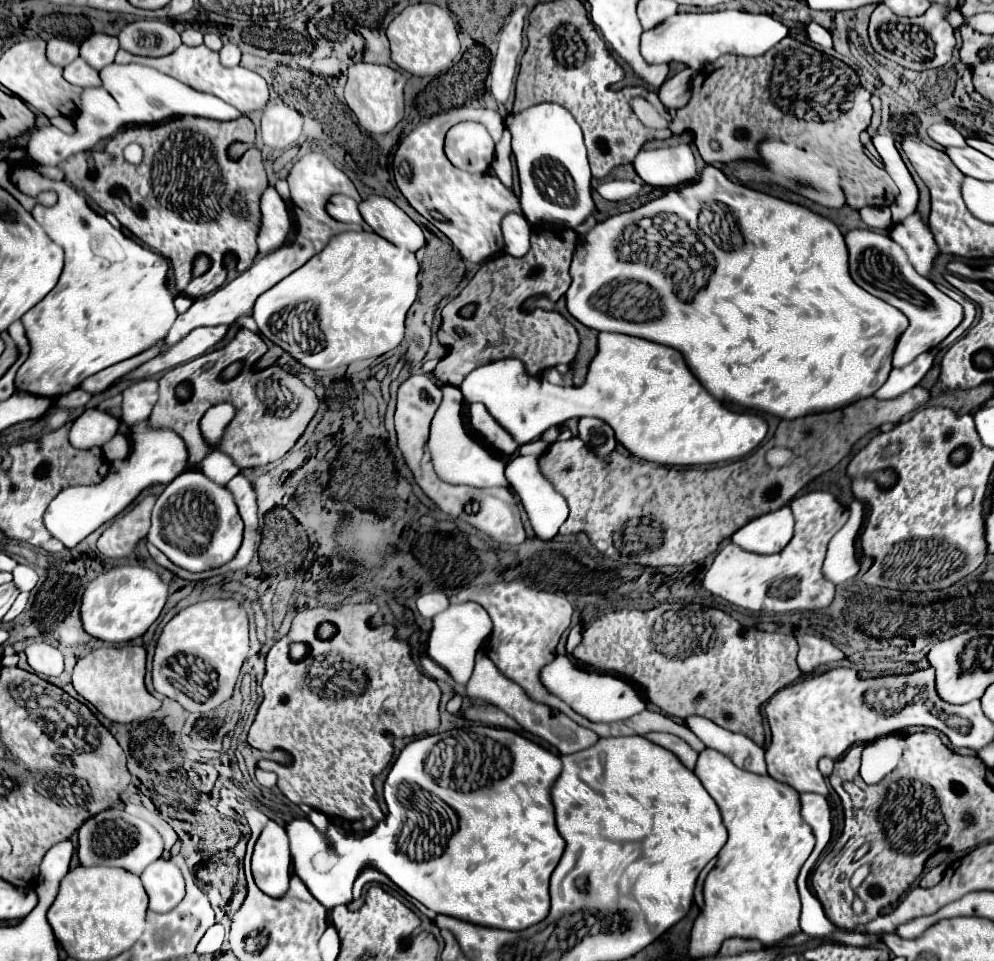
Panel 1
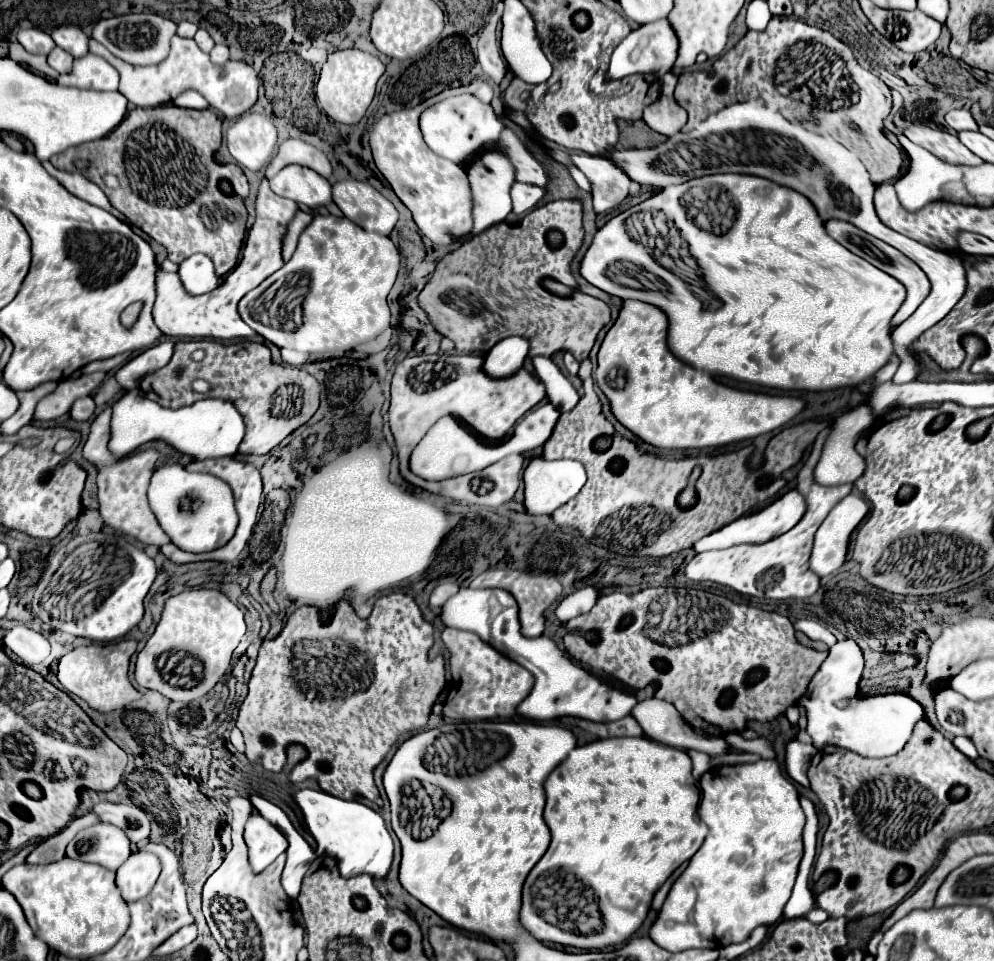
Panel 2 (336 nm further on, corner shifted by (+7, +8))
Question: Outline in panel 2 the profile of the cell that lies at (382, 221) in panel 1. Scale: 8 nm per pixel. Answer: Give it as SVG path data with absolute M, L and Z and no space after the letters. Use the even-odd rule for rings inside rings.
M354 179L338 181L332 187L332 195L340 211L362 229L380 235L392 233L398 221L398 211L372 185Z

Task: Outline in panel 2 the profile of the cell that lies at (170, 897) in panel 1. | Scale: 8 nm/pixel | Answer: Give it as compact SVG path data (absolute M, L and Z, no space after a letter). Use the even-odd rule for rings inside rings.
M136 851L118 869L116 885L126 901L138 901L152 891L160 871L160 859L154 853Z

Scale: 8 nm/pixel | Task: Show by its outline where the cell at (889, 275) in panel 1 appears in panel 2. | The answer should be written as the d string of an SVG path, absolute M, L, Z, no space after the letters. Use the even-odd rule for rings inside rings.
M838 219L826 221L826 231L828 231L828 235L830 235L832 239L836 239L836 241L838 241L840 245L844 245L848 251L852 251L854 255L866 259L868 263L872 263L874 267L882 269L884 273L892 275L894 279L898 279L898 281L906 287L906 291L908 291L906 301L904 301L904 305L898 309L898 313L894 315L894 319L892 319L892 327L898 327L900 323L904 323L904 321L916 311L916 307L920 307L920 303L930 295L930 281L928 281L926 273L924 273L914 261L910 261L906 255L902 255L900 251L896 251L894 247L886 245L884 241L880 241L880 239L876 239L876 237L872 237L872 235L866 235L864 231L860 231L860 229L854 227L852 223L838 221Z

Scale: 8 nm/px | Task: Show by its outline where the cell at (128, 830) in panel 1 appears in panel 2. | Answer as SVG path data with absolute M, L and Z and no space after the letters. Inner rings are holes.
M96 823L82 829L66 847L66 855L70 859L98 863L112 871L116 871L130 857L130 853L128 835L110 823Z

